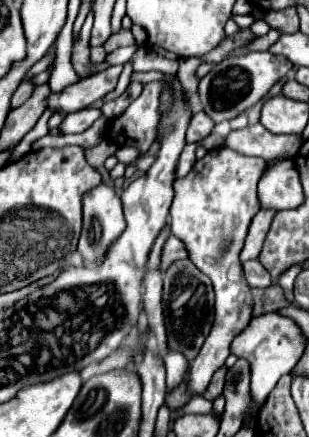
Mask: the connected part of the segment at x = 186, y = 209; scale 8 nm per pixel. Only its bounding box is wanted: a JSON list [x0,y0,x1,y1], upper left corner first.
[170,147,266,393]

